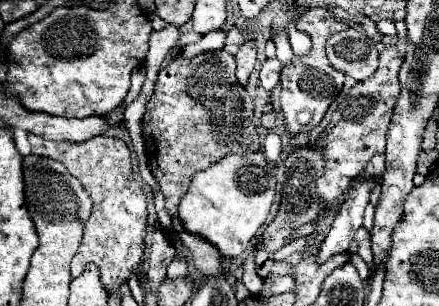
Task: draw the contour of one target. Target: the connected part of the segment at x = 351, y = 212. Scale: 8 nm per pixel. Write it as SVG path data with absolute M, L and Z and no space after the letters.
M368 177L368 179L360 179L352 187L352 191L348 193L346 201L342 203L330 231L326 233L326 239L318 251L320 263L328 261L330 257L334 257L342 251L348 251L356 229L362 225L362 215L370 201L370 191L374 189L376 183L378 183L378 177Z

